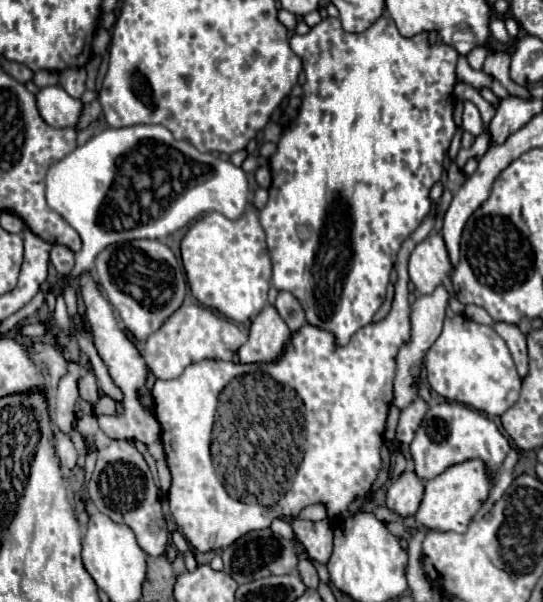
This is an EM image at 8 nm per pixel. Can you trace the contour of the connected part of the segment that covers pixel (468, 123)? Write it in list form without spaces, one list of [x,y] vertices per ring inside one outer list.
[[[465,102],[465,110],[463,110],[463,130],[471,132],[473,136],[479,136],[483,134],[485,126],[483,126],[483,120],[479,116],[479,110],[473,102]]]

